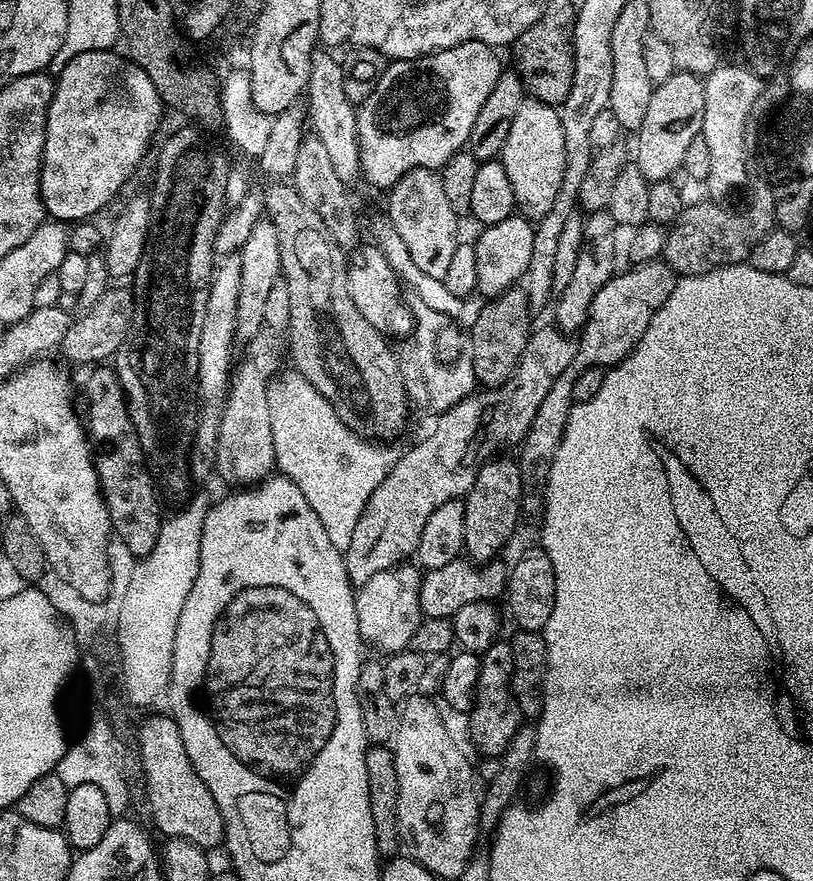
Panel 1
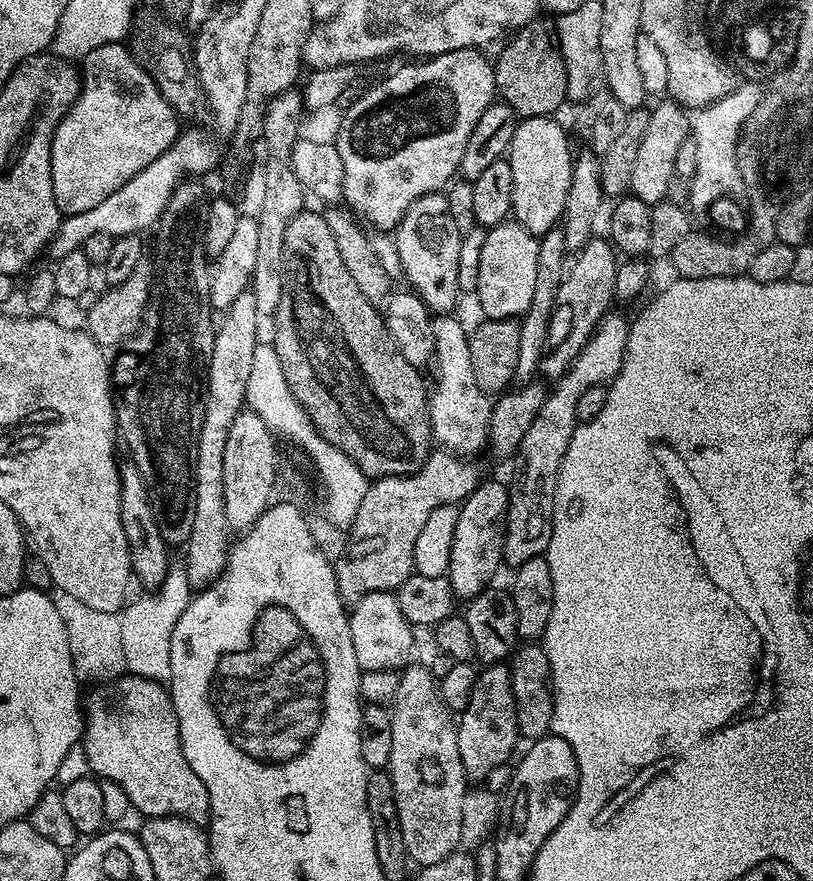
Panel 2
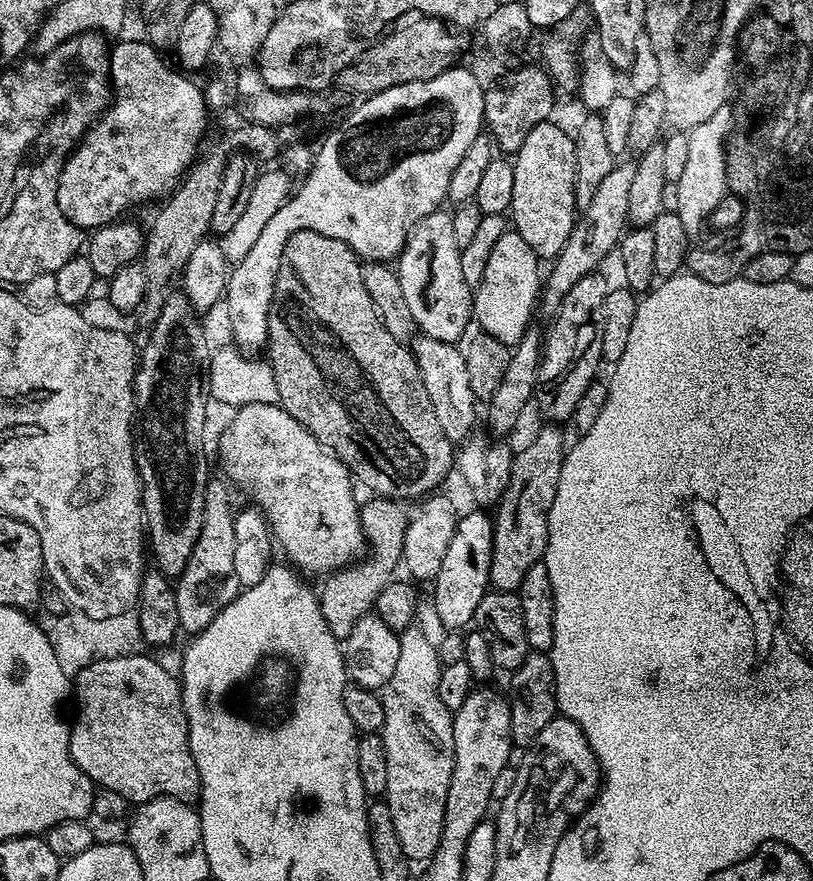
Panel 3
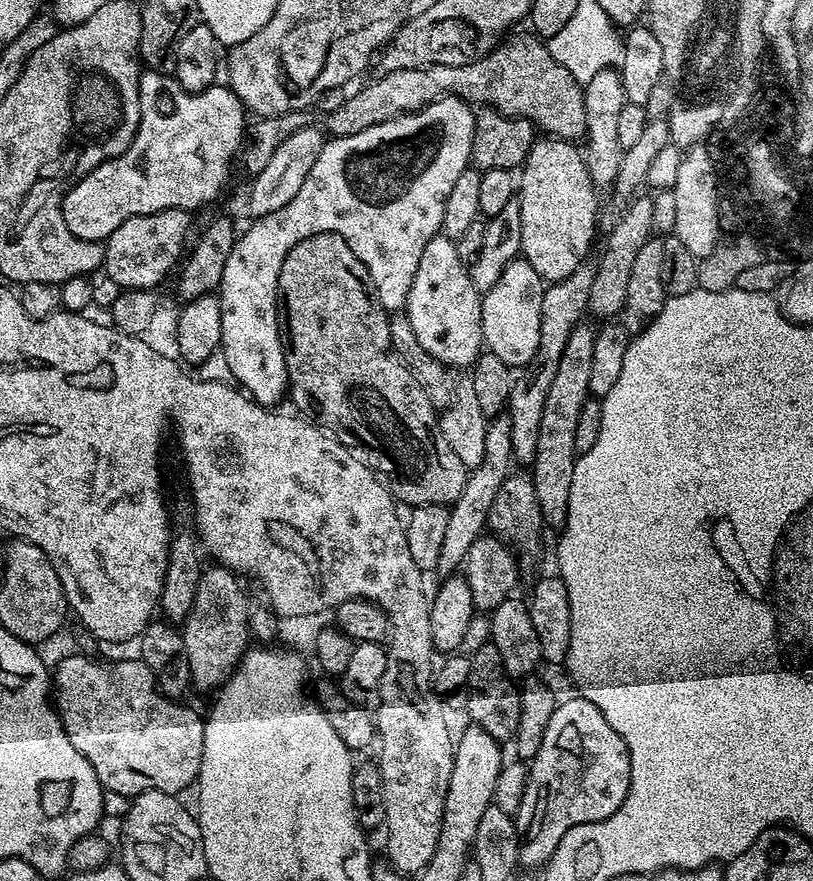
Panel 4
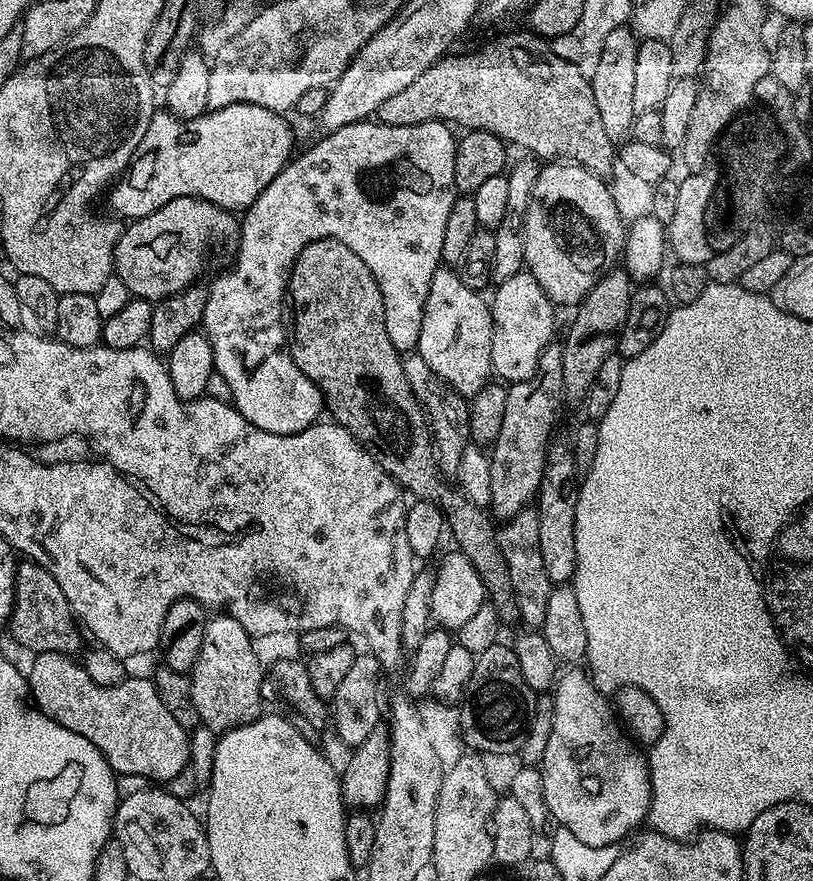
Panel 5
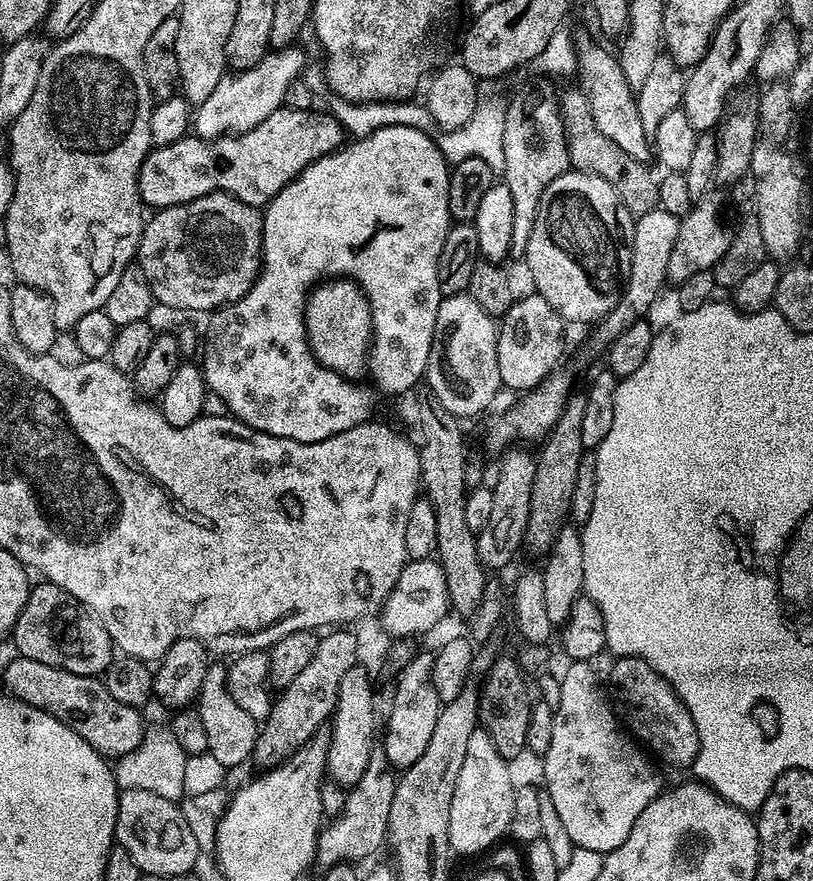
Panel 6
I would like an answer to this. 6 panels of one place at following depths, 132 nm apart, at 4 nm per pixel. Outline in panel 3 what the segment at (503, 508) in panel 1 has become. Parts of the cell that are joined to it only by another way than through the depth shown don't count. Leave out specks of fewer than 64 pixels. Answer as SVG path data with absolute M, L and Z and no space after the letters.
M473 510L459 517L454 530L454 538L450 538L450 547L442 557L442 566L438 570L432 588L432 604L436 607L436 616L444 630L464 630L469 627L468 623L476 620L476 611L482 598L490 591L488 579L490 578L490 562L494 550L494 523L493 517L484 510Z

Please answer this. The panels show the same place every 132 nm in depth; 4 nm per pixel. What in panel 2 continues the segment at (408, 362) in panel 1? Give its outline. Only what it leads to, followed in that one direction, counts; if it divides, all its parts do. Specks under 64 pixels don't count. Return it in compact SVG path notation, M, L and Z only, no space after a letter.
M440 314L432 320L432 336L436 340L432 380L428 392L428 417L432 427L432 439L437 445L443 446L449 452L455 452L461 458L471 457L471 452L480 452L490 444L488 427L492 425L493 401L489 393L478 390L478 382L474 382L474 370L470 370L469 333L455 320L455 315Z

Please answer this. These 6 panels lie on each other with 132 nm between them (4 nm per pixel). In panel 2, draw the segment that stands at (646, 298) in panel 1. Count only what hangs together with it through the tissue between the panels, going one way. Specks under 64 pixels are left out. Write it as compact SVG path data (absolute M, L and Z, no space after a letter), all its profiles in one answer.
M609 311L602 317L600 325L592 332L592 337L586 342L578 358L571 361L568 371L551 385L552 388L545 395L534 422L530 422L530 430L526 430L514 453L516 472L520 477L517 478L516 485L511 485L508 493L508 529L504 535L503 558L505 565L519 566L522 562L530 562L530 558L547 553L552 533L556 476L560 472L562 458L566 458L570 438L574 438L578 423L578 402L582 399L582 393L590 390L590 386L607 385L615 380L624 361L630 320L616 311Z

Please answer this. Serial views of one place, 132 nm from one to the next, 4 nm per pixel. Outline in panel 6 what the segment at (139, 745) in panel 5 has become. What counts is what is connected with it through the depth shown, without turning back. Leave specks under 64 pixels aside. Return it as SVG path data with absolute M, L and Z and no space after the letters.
M22 655L15 659L4 668L3 687L8 693L70 726L78 738L86 738L101 756L119 758L130 754L143 742L146 724L140 717L141 709L118 702L118 698L106 690L103 679L70 674L70 670L58 670L58 666L46 666L46 662L34 662L34 658Z

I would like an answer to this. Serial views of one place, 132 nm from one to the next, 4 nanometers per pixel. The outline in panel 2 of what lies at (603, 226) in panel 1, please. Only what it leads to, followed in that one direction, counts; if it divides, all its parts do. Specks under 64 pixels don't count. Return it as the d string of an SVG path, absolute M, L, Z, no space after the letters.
M607 239L604 240L589 240L588 245L581 248L573 259L577 260L573 264L571 261L570 267L564 273L564 280L560 283L556 308L552 312L548 327L550 347L539 366L539 371L545 372L550 378L549 381L559 380L568 371L569 363L578 358L578 354L592 337L592 332L600 325L602 317L613 307L618 252Z

